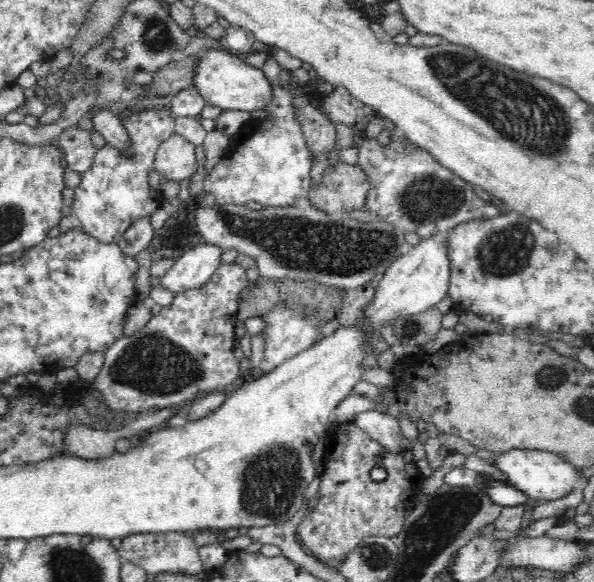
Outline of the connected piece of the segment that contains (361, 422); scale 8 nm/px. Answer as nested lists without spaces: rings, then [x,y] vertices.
[[[368,410],[357,414],[353,420],[354,425],[363,428],[387,454],[399,454],[412,460],[411,440],[408,440],[400,430],[400,423],[391,416]]]

